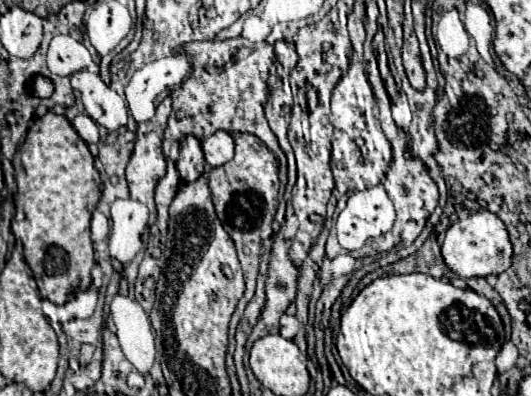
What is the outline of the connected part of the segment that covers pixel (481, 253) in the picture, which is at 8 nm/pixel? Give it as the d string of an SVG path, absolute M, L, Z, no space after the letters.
M476 211L466 219L452 223L442 243L442 257L446 265L460 277L486 277L500 275L512 263L512 243L508 239L506 225L496 213Z

